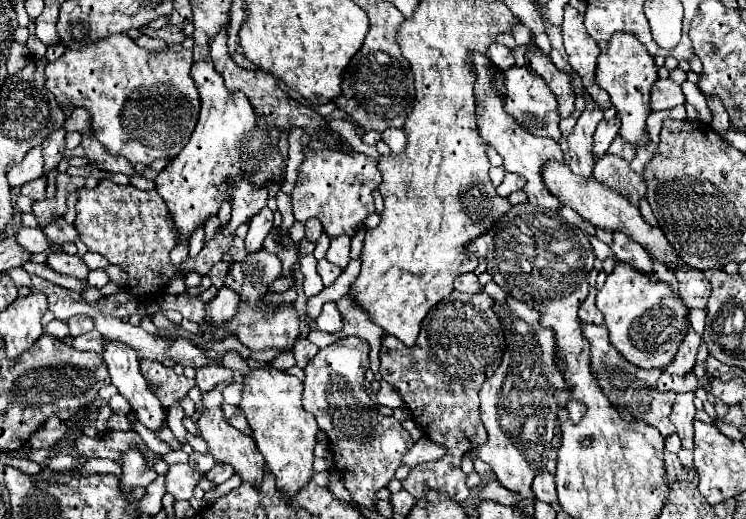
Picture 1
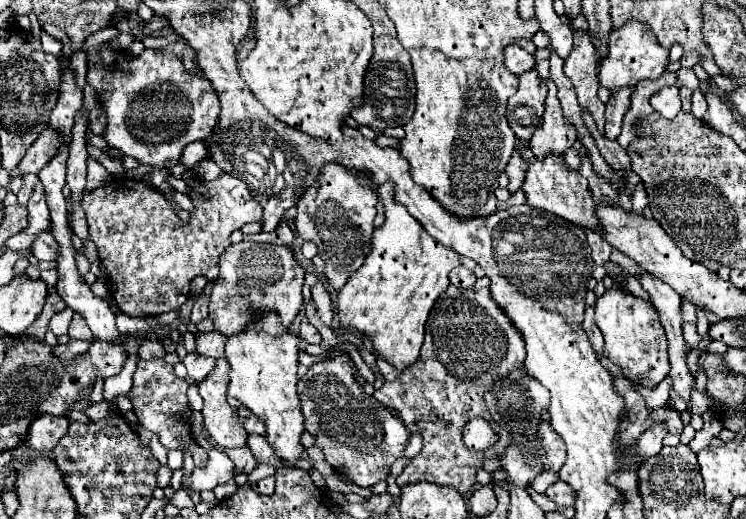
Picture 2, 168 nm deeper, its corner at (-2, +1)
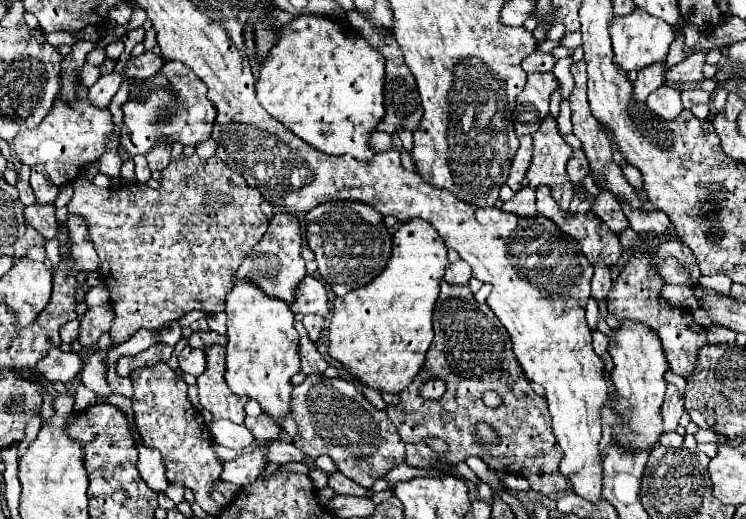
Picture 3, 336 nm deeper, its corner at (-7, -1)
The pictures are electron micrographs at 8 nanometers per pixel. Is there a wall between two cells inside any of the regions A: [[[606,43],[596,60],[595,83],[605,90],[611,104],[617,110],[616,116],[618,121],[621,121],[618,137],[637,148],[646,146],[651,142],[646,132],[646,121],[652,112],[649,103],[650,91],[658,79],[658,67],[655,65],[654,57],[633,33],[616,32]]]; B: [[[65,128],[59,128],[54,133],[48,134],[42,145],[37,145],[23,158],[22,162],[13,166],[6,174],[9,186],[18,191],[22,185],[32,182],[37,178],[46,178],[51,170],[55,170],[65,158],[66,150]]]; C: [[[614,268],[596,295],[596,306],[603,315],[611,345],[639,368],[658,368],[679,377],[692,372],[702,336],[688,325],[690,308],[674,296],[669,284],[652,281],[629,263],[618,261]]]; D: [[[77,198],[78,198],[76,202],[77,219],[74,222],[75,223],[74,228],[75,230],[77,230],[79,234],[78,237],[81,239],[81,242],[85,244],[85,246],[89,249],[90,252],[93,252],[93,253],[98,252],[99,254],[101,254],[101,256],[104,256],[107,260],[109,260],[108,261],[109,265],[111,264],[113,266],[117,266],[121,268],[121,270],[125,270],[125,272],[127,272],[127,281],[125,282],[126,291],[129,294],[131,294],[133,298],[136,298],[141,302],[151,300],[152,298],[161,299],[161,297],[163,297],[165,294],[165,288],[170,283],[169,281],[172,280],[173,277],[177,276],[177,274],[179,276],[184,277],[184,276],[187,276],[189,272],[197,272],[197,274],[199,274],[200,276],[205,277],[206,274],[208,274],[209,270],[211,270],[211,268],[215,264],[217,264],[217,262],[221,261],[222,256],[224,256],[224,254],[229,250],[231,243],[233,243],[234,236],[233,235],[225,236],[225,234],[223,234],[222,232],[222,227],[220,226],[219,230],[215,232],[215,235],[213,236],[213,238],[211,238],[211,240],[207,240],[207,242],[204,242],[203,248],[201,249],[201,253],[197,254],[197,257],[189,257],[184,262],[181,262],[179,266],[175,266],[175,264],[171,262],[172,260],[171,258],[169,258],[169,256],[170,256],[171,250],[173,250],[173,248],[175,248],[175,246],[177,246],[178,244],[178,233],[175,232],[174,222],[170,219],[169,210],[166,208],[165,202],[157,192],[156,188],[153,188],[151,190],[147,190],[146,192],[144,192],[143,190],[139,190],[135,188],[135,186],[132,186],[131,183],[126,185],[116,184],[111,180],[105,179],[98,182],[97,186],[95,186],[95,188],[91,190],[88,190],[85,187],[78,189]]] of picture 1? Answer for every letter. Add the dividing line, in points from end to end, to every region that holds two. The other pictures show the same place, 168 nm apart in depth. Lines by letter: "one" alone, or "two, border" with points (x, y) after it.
A: one
B: two, border (42, 145), (43, 161), (42, 176)
C: two, border (687, 324), (676, 352), (663, 369)
D: one

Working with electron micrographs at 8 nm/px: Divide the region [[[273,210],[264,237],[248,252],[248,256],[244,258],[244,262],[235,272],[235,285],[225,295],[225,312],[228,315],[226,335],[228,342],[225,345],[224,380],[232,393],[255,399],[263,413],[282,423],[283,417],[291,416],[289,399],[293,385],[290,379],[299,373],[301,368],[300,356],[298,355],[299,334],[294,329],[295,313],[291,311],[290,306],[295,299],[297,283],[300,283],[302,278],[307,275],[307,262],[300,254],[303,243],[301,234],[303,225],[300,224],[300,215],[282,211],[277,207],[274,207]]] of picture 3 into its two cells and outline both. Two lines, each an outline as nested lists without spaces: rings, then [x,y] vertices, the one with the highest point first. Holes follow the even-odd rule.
[[[274,207],[272,218],[268,220],[268,227],[262,240],[252,247],[244,262],[236,270],[234,279],[251,279],[265,295],[271,295],[285,301],[291,306],[295,299],[297,283],[307,275],[307,262],[301,257],[302,246],[302,228],[300,224],[300,215],[282,211]]]
[[[251,279],[237,280],[235,285],[225,295],[225,312],[228,315],[227,321],[227,345],[226,350],[226,368],[224,380],[227,387],[236,395],[244,395],[250,399],[255,399],[262,412],[269,417],[282,423],[283,417],[291,416],[289,411],[289,399],[292,394],[293,385],[290,382],[292,376],[300,371],[300,356],[298,337],[299,334],[294,329],[295,313],[291,311],[290,306],[271,295],[265,295],[260,287]]]

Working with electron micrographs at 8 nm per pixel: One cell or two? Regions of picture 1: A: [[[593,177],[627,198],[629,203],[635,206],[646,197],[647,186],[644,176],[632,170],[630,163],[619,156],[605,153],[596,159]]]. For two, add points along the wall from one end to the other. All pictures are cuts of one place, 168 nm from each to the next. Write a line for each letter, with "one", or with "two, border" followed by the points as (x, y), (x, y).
A: one

